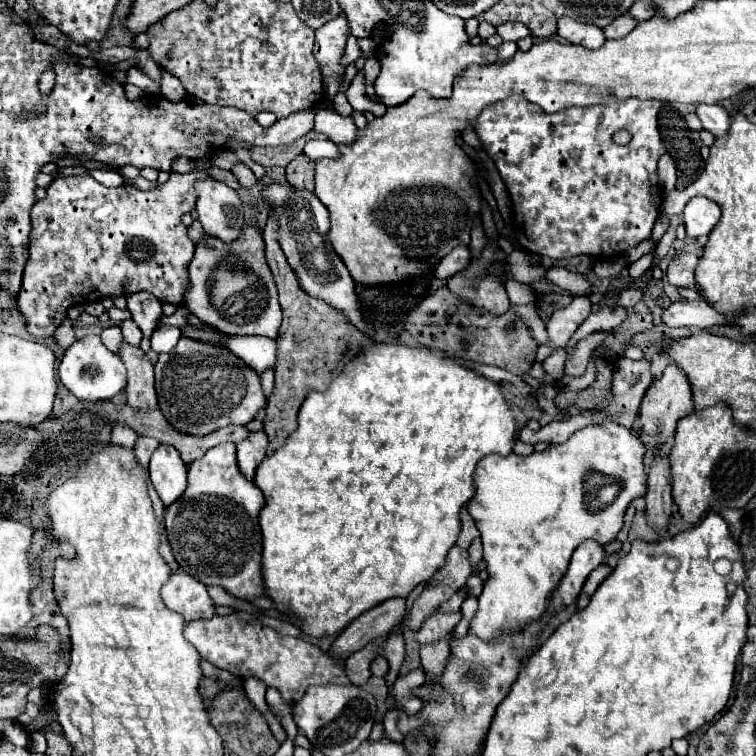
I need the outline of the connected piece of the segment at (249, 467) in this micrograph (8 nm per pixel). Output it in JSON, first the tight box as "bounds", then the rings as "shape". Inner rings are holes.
{"bounds":[236,430,268,480],"shape":[[[258,430],[258,432],[250,432],[248,438],[244,442],[238,442],[236,446],[238,446],[238,466],[242,474],[248,480],[252,480],[258,464],[266,458],[268,438],[262,430]]]}

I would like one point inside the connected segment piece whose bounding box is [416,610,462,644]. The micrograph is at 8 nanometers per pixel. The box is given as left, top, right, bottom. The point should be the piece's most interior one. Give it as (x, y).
(437, 625)

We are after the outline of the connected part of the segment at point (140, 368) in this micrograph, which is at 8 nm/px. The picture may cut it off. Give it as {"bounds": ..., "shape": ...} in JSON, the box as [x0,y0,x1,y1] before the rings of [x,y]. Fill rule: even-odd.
{"bounds":[120,344,156,410],"shape":[[[122,344],[120,358],[128,370],[128,406],[134,410],[156,410],[156,390],[154,390],[154,364],[148,362],[140,348]]]}

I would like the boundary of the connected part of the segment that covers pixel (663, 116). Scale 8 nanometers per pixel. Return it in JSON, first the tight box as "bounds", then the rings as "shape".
{"bounds":[658,106,704,190],"shape":[[[662,106],[658,116],[658,126],[668,154],[676,160],[676,166],[678,166],[676,188],[684,190],[700,176],[704,162],[700,156],[700,148],[692,140],[692,132],[684,124],[684,120],[678,120],[678,118],[684,118],[684,116],[670,106]]]}

